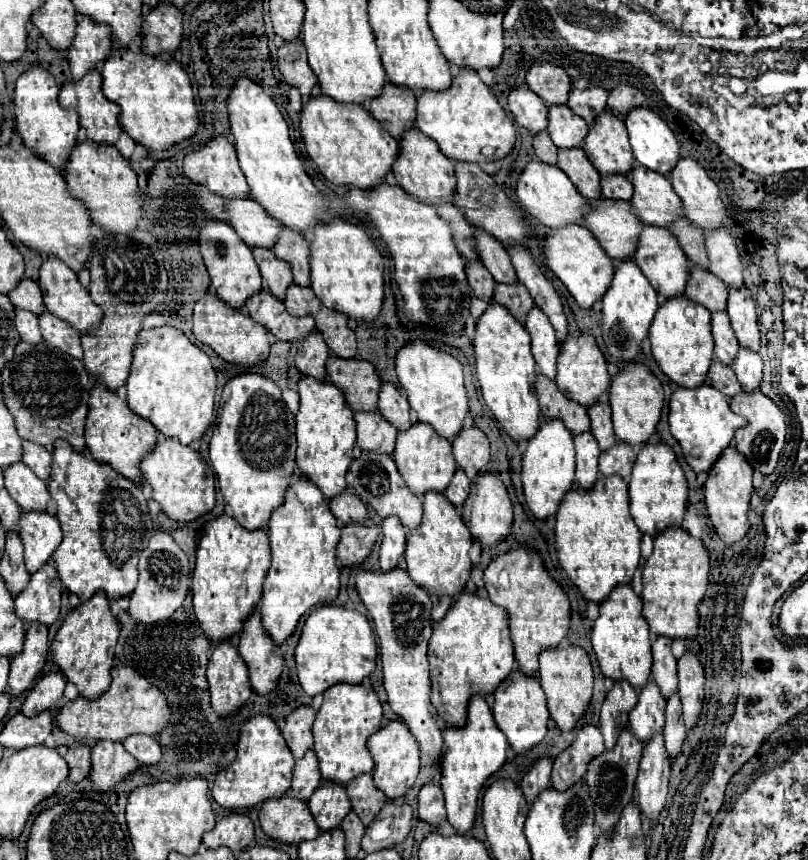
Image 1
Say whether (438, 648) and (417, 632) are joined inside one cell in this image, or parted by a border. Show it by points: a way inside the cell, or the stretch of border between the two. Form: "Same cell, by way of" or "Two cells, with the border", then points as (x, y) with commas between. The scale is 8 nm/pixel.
Two cells, with the border (434, 624), (427, 649), (431, 682), (430, 702), (432, 702), (432, 706), (436, 709), (438, 718), (444, 723), (444, 728)

